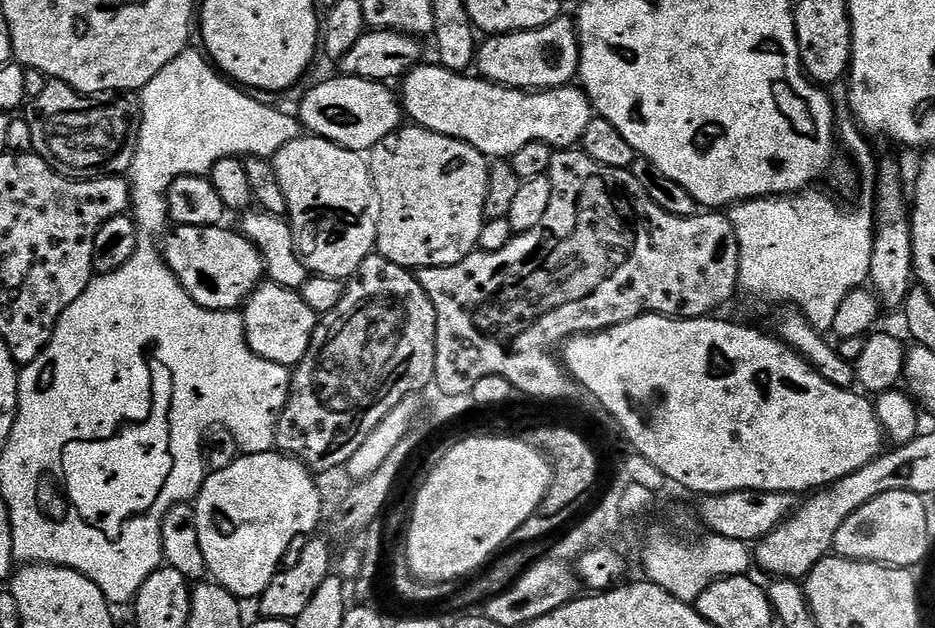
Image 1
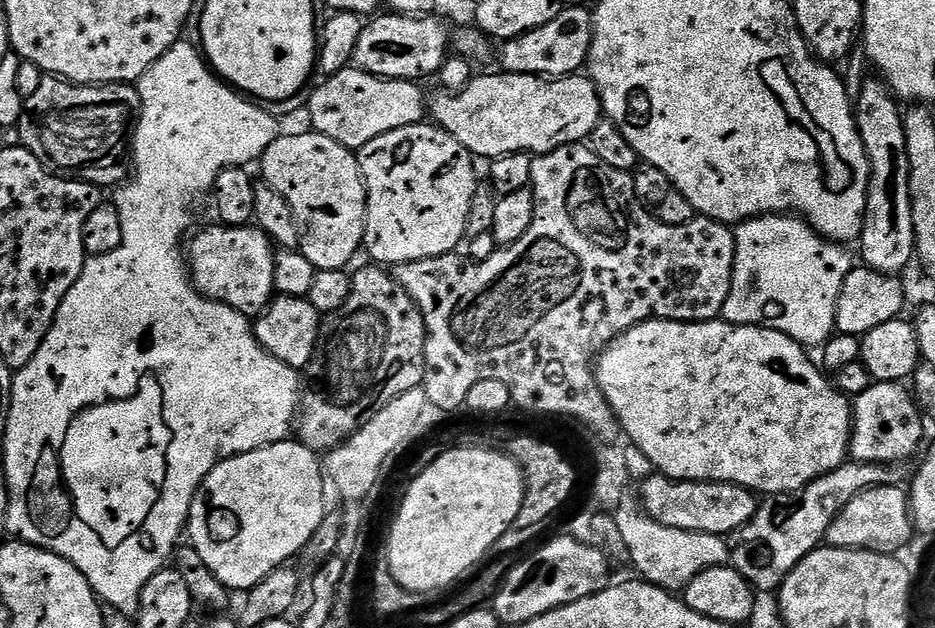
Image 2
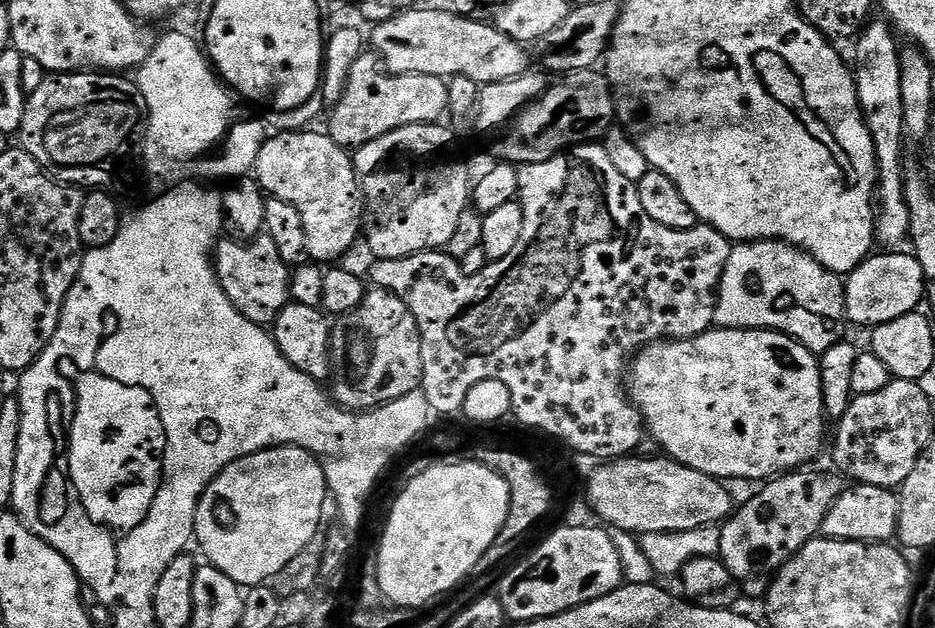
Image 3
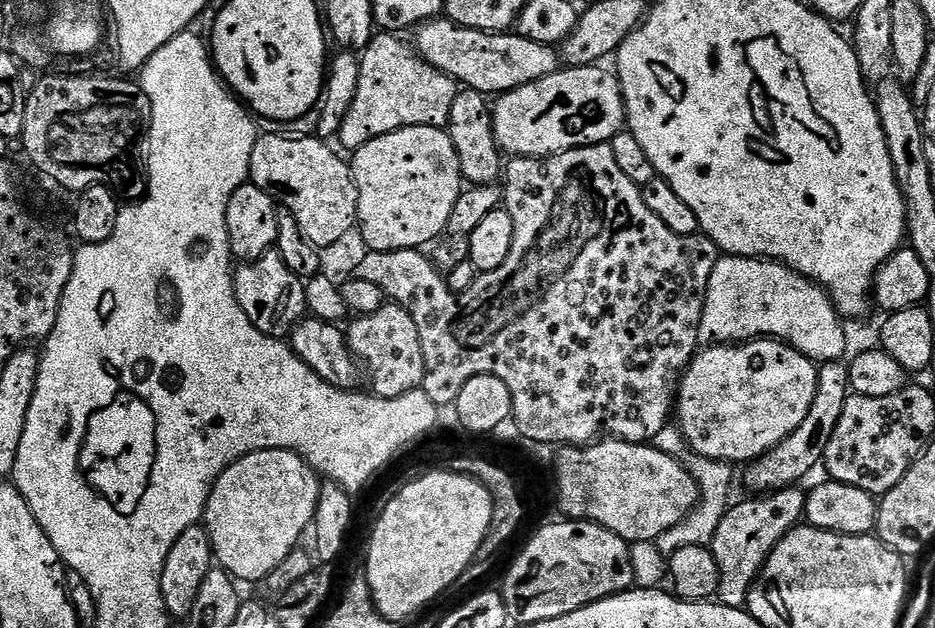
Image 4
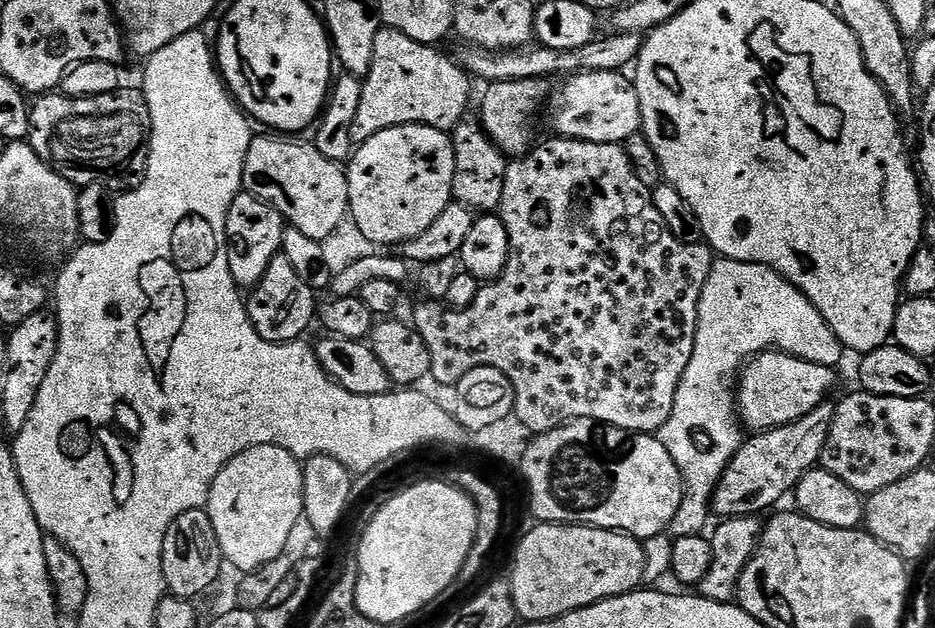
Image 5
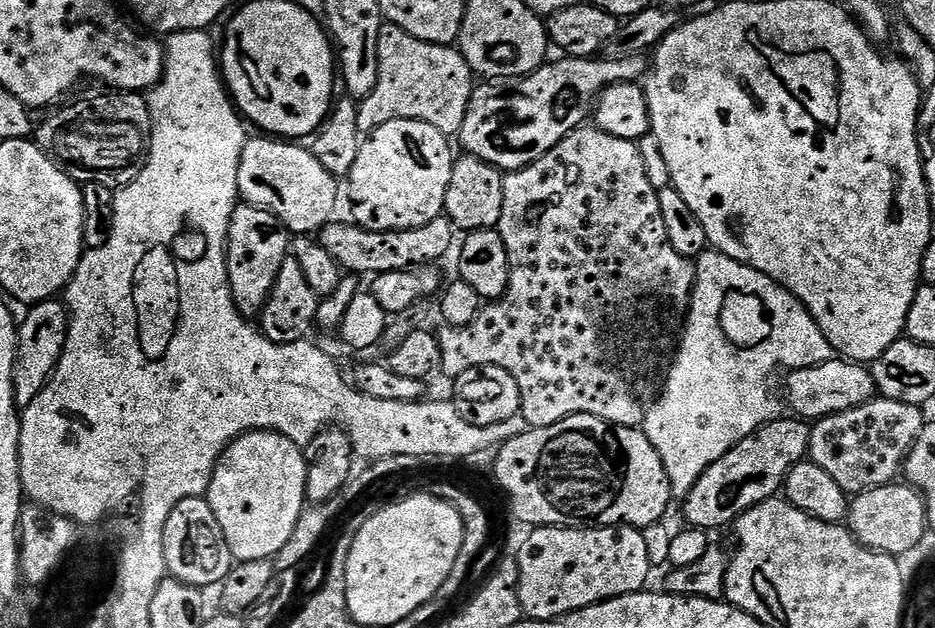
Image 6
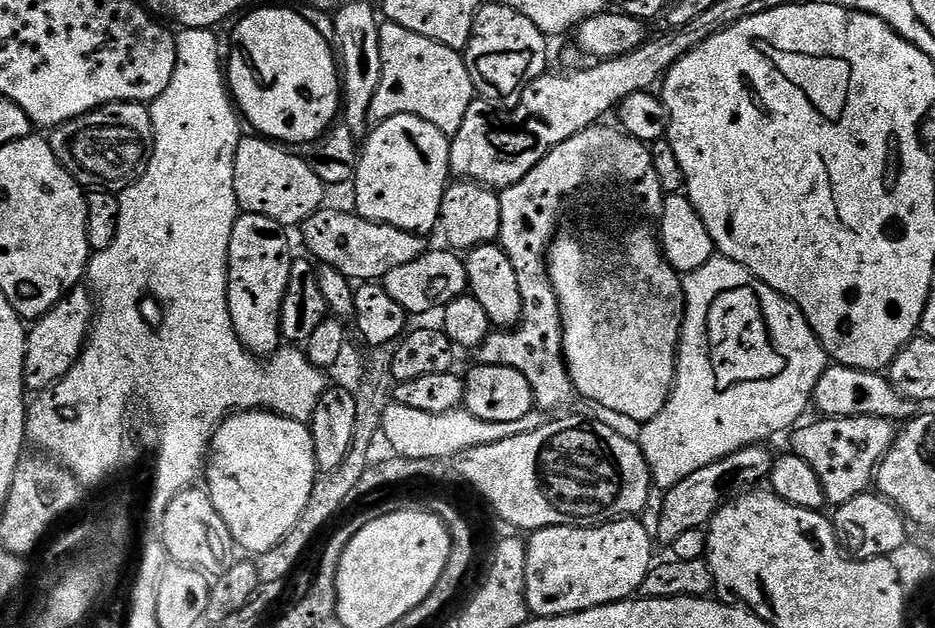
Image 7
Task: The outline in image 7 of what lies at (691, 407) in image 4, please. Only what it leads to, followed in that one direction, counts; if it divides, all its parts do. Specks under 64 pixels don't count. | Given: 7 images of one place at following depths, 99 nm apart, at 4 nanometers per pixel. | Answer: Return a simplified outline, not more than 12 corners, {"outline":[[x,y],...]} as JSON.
{"outline":[[833,363],[812,395],[824,418],[907,422],[917,401],[887,375]]}

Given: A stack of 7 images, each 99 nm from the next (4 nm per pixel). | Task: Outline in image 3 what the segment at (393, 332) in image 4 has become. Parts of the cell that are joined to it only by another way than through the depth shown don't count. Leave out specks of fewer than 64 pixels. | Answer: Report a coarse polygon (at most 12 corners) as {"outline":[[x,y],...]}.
{"outline":[[384,288],[331,325],[330,395],[366,412],[417,391],[422,338]]}

